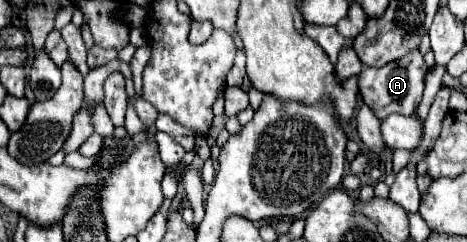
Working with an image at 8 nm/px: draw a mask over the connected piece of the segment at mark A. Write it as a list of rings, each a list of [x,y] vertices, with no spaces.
[[[419,50],[405,54],[399,62],[389,62],[381,68],[363,68],[359,74],[359,92],[363,102],[375,112],[377,118],[385,118],[389,114],[413,114],[421,102],[423,88],[425,88],[425,74],[429,66],[423,62]]]

